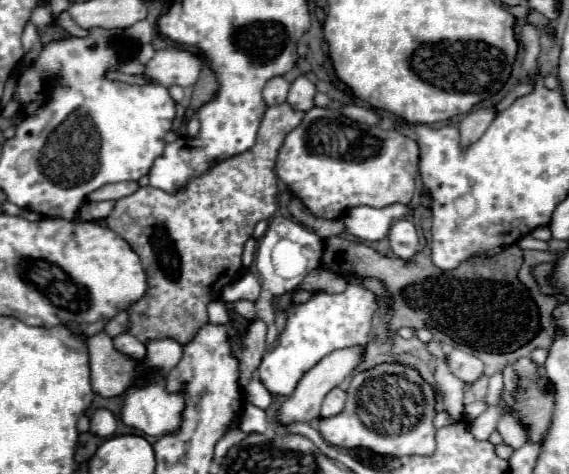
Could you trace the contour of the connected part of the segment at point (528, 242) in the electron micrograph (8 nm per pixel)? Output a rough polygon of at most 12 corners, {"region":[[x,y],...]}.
{"region":[[531,233],[517,241],[521,249],[545,251],[547,243],[535,239]]}

